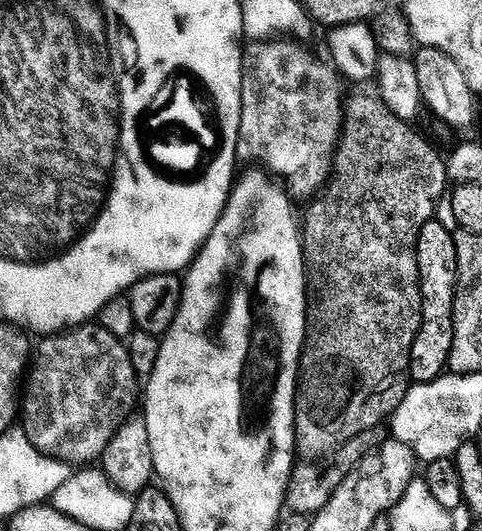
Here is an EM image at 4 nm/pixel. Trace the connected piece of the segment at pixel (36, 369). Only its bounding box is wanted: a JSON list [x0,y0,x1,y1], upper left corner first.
[20,324,140,468]

